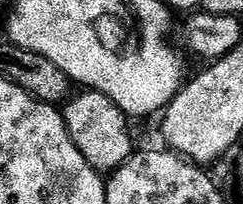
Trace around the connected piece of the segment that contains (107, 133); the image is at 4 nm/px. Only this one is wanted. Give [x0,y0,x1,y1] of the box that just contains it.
[63,89,135,173]

